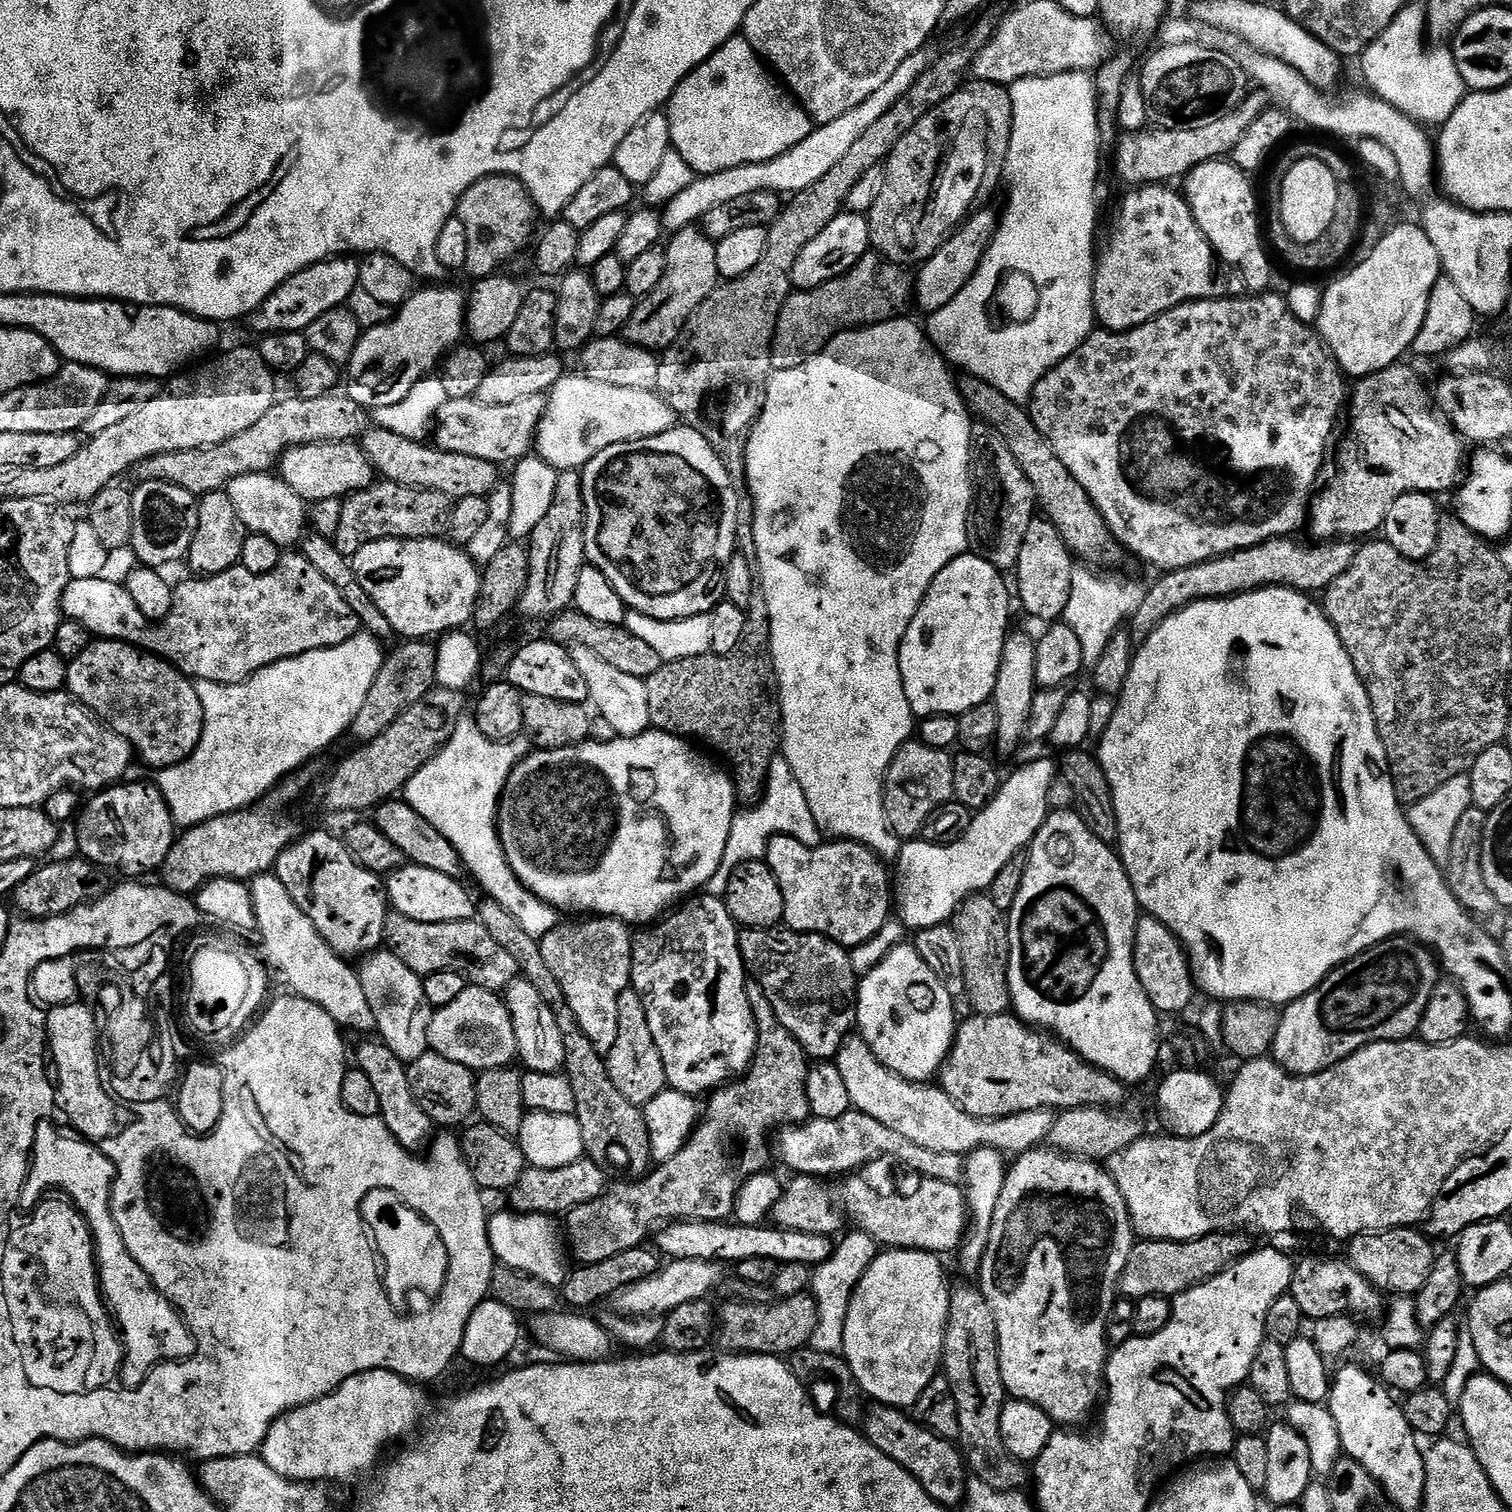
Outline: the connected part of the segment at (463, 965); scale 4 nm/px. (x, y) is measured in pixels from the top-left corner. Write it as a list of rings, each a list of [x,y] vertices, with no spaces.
[[[392,910],[386,918],[384,944],[387,951],[402,958],[402,962],[406,962],[406,966],[410,966],[410,970],[414,970],[422,978],[438,974],[442,970],[450,970],[454,974],[462,974],[462,978],[469,985],[499,993],[521,975],[520,967],[516,965],[514,958],[510,958],[510,954],[506,954],[506,950],[502,950],[502,946],[494,942],[494,938],[490,938],[486,926],[482,926],[476,918],[464,921],[420,922],[412,921],[405,914]]]

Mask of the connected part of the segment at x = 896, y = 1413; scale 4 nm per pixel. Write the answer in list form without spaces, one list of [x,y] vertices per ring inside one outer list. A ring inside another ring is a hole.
[[[872,1406],[863,1417],[863,1431],[874,1447],[882,1450],[894,1462],[898,1462],[915,1480],[923,1484],[930,1499],[943,1504],[945,1509],[963,1505],[965,1502],[966,1482],[964,1484],[965,1457],[956,1450],[956,1444],[928,1431],[919,1420],[907,1411],[887,1406]],[[909,1416],[909,1417],[908,1417]]]

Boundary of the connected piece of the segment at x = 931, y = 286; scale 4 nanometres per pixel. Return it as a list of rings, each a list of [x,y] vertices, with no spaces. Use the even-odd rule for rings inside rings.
[[[984,208],[973,211],[964,223],[952,233],[949,240],[922,265],[914,276],[914,300],[924,312],[943,313],[944,307],[970,282],[970,278],[978,270],[986,250],[996,237],[997,213]]]

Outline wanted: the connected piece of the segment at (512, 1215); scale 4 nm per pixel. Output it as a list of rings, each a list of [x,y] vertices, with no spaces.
[[[493,1211],[488,1217],[488,1237],[497,1261],[505,1268],[524,1272],[527,1276],[538,1278],[550,1287],[559,1289],[570,1275],[570,1260],[566,1255],[566,1240],[562,1235],[561,1225],[559,1228],[557,1221],[551,1216],[507,1211]]]

